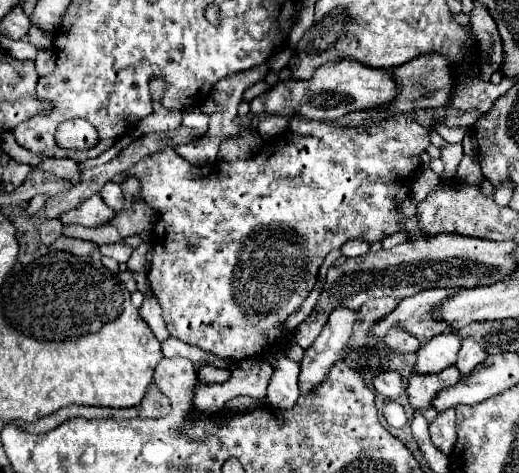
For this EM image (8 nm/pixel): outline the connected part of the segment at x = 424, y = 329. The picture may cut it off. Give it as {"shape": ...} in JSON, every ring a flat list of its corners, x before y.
{"shape":[[434,288,426,292,418,292,416,296,402,298,400,304,386,314,382,320,374,322,370,328,370,338,372,340,382,340,390,328,400,328,420,342,428,342,430,338,446,332,446,324,438,324,438,320,430,320,426,312,430,312,430,304,438,304,442,296,448,296,454,290,444,290,444,288]]}

